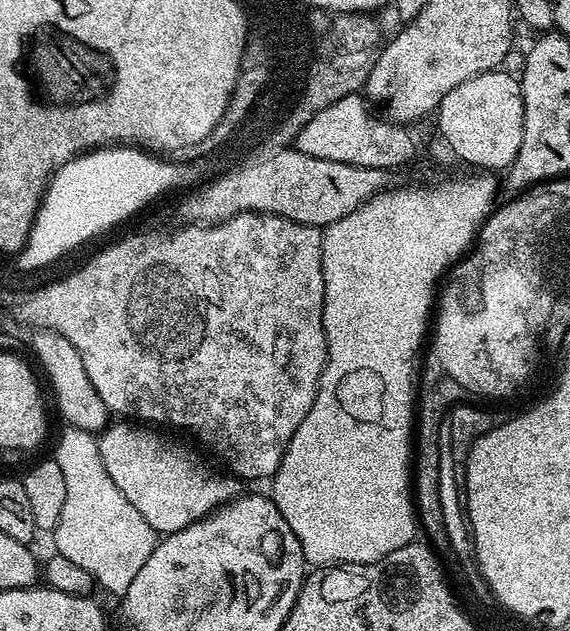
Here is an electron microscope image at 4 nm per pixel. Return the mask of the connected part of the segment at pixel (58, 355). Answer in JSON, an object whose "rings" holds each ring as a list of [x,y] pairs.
{"rings":[[[38,329],[35,334],[30,343],[28,341],[28,345],[34,348],[34,353],[38,356],[47,379],[50,380],[54,401],[66,420],[65,424],[93,434],[105,429],[112,414],[106,408],[104,399],[96,395],[96,387],[92,387],[92,379],[88,379],[88,371],[84,371],[84,359],[80,359],[80,351],[76,351],[76,347],[72,347],[72,343],[64,339],[64,335],[54,333],[50,329]]]}

